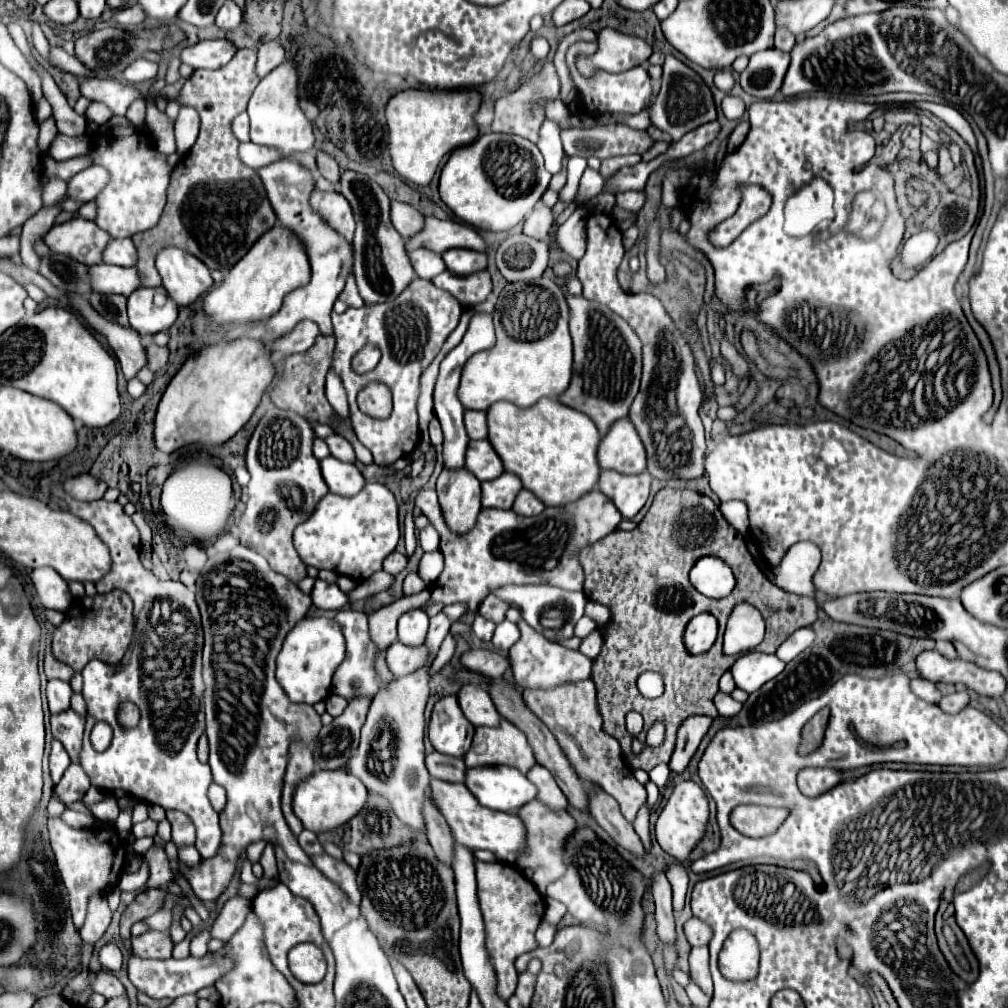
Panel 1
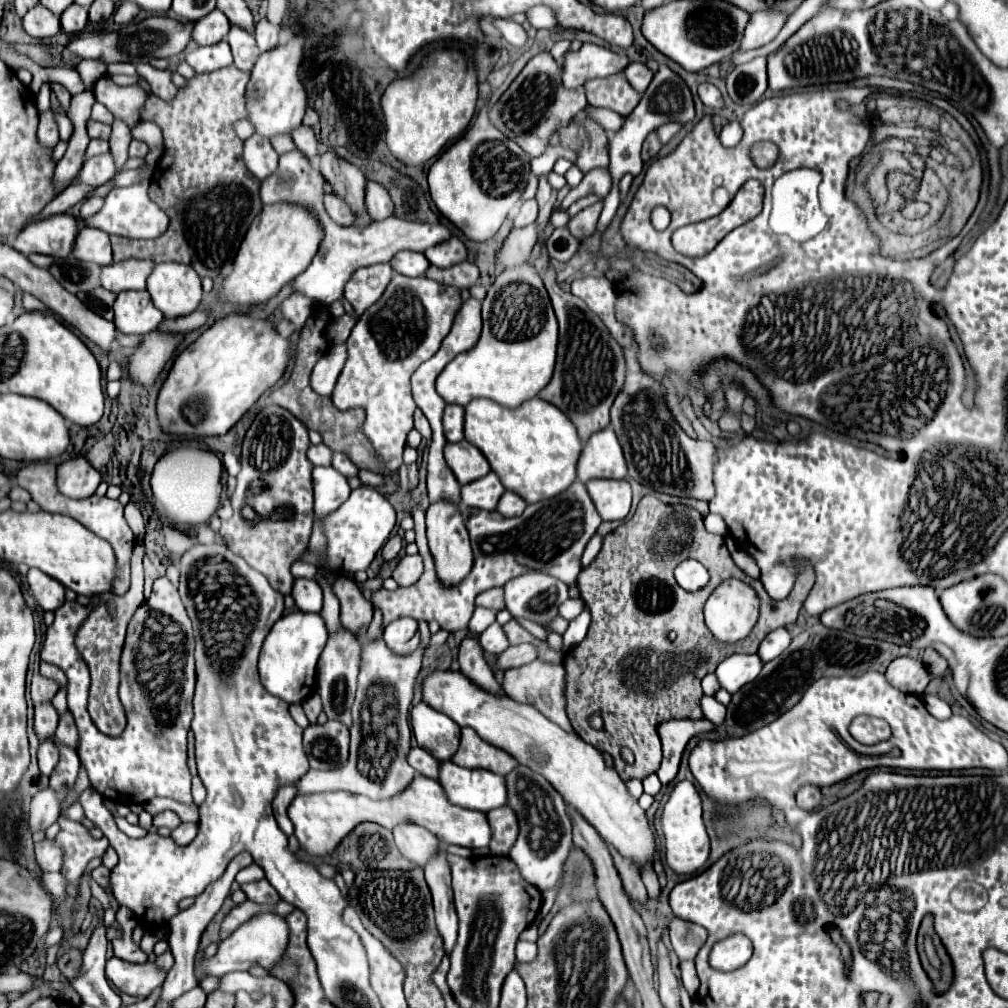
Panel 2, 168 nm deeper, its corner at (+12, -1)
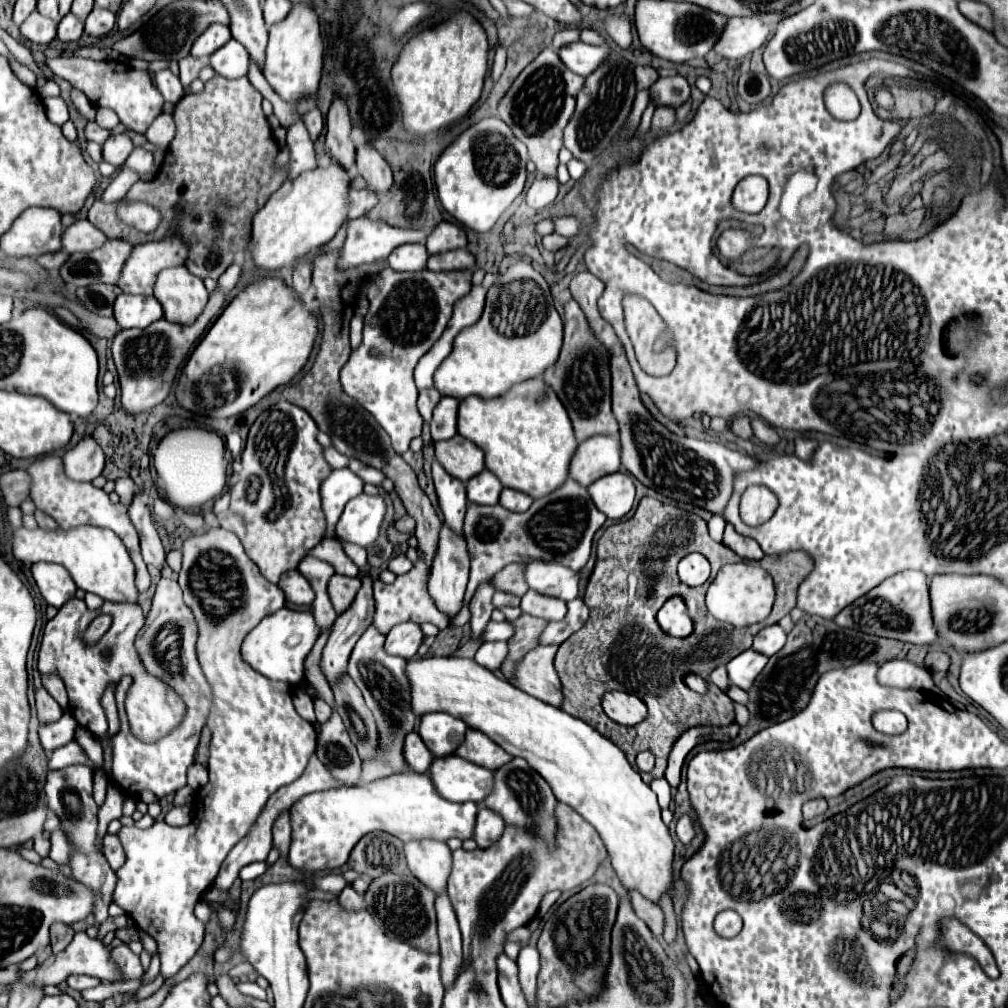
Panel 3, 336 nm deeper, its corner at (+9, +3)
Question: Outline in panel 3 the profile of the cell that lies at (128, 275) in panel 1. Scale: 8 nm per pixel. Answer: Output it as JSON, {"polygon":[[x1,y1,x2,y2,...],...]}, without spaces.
{"polygon":[[163,239,161,243,145,243,133,247,129,259,125,261,117,287,123,293,151,295,157,273,165,267,175,267,185,263,185,245,177,239]]}

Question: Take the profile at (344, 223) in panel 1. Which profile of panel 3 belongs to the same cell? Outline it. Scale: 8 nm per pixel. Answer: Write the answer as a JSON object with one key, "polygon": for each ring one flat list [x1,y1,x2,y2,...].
{"polygon":[[349,191,349,219,357,219,361,215,367,215,377,205,377,195,369,195,363,191]]}

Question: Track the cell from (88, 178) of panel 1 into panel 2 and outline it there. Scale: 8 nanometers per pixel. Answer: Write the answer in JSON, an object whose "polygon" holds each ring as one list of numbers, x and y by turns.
{"polygon":[[102,153,96,157,90,157,82,171,80,171,80,181,88,183,92,187,100,187,104,183,108,183,112,177,116,175,116,165,114,165,114,157,112,153]]}

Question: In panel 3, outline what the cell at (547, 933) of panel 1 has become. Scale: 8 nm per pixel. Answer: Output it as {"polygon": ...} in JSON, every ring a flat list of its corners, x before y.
{"polygon":[[523,947,519,951,517,965,519,965,521,987,523,987,525,995,529,997,529,1007,533,1007,535,979,537,979,537,971,539,971,539,951,537,951,537,947]]}

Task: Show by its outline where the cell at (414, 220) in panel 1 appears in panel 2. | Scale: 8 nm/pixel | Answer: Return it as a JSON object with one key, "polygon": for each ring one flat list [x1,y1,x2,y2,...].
{"polygon":[[368,181,366,183,366,211,370,215,370,219,386,219,394,213,394,203,386,191,386,187,382,183,376,181]]}

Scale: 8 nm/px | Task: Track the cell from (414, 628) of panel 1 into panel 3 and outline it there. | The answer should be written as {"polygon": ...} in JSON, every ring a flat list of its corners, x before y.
{"polygon":[[411,621,399,623,387,633,385,651,389,655,399,655,403,659,411,659,417,653,421,641,423,641,423,631,417,623,411,623]]}

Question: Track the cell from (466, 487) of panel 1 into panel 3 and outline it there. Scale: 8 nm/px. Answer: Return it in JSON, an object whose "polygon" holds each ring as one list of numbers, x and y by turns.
{"polygon":[[443,523,439,531,437,553,429,573,429,595,433,595,437,607,441,607,449,617,455,617,461,609,461,599,469,579,469,567,471,567,471,555,467,549,467,541,463,539,463,535,457,535,447,523]]}

